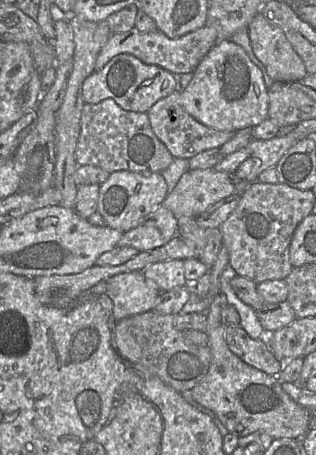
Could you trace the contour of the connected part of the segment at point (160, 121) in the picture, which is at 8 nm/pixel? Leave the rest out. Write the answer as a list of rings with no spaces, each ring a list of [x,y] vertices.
[[[177,89],[170,95],[157,101],[146,114],[148,115],[153,132],[174,158],[190,159],[205,150],[220,148],[235,133],[217,130],[197,121],[182,107],[181,92]]]

